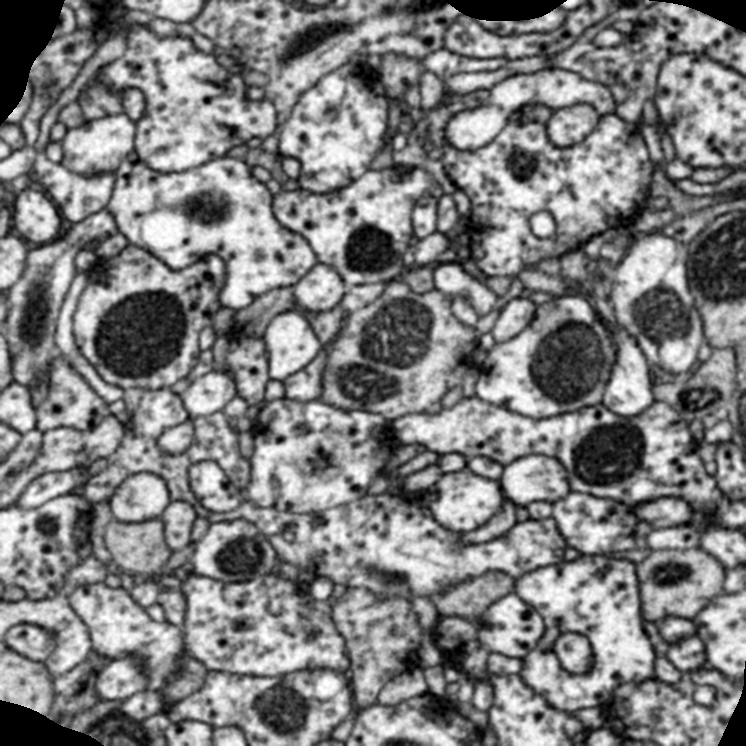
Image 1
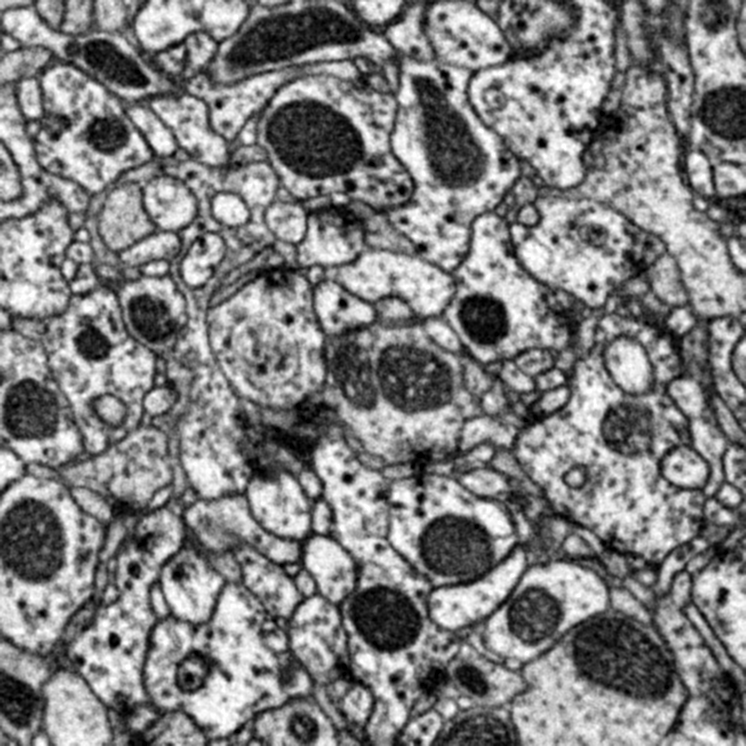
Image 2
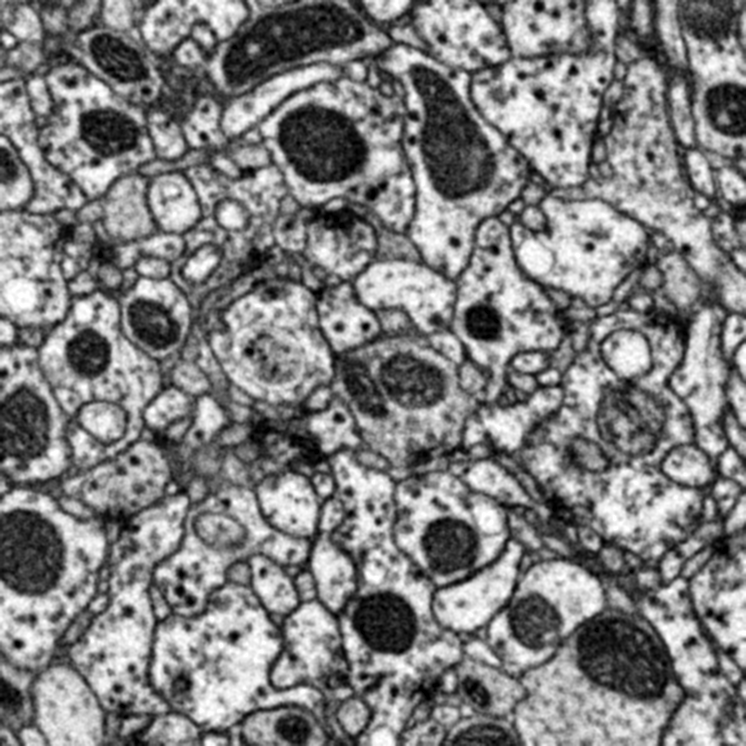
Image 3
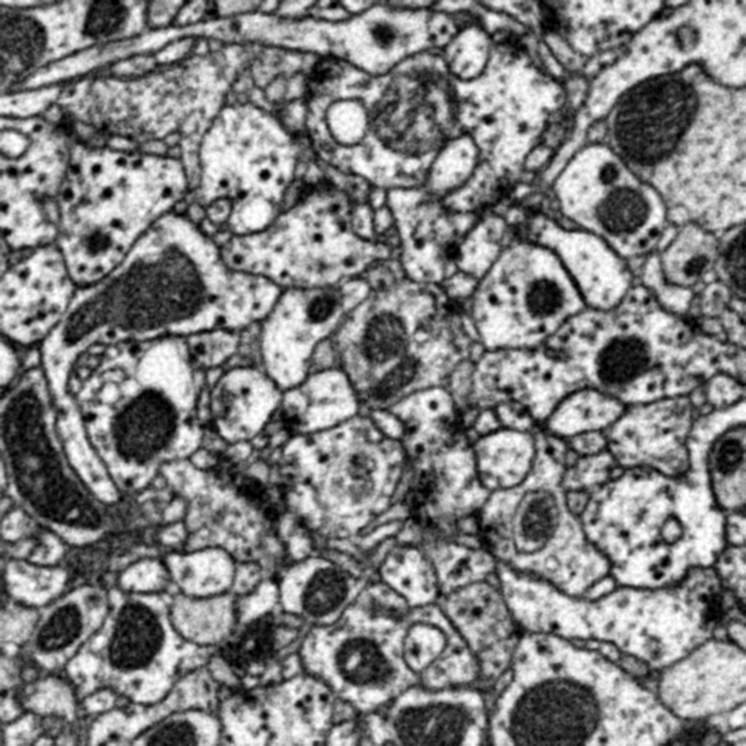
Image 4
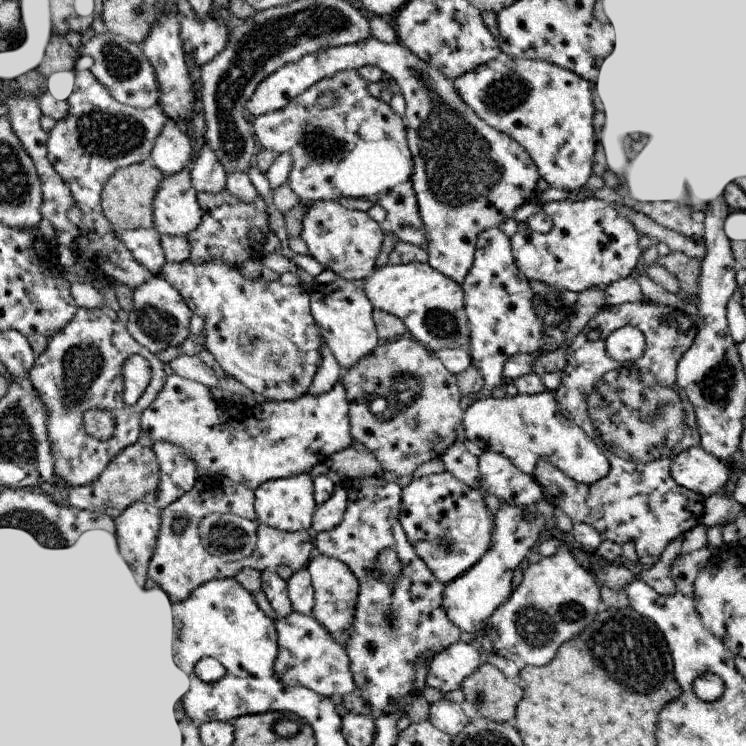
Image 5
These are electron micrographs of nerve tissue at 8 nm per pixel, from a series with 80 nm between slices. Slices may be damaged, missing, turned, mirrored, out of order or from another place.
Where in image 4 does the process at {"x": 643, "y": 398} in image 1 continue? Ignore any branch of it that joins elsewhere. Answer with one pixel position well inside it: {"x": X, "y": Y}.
{"x": 605, "y": 277}

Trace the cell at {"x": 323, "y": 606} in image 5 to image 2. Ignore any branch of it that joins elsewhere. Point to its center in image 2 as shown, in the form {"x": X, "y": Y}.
{"x": 335, "y": 572}

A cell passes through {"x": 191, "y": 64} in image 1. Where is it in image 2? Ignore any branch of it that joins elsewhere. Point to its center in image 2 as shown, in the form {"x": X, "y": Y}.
{"x": 554, "y": 98}

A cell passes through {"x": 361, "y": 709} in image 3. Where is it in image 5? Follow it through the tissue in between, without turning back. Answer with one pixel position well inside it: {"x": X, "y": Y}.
{"x": 360, "y": 729}

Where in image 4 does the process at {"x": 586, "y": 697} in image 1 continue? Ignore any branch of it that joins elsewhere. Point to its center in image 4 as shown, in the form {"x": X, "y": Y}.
{"x": 625, "y": 517}

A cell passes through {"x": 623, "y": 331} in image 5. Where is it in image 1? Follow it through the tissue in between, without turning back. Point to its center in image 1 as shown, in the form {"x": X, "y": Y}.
{"x": 555, "y": 87}

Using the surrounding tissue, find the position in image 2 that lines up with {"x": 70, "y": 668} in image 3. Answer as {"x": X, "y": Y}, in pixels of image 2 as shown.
{"x": 72, "y": 667}

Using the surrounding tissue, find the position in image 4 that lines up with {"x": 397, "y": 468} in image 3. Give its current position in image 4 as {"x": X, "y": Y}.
{"x": 468, "y": 349}

